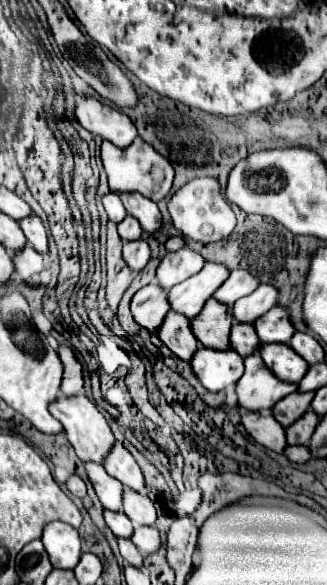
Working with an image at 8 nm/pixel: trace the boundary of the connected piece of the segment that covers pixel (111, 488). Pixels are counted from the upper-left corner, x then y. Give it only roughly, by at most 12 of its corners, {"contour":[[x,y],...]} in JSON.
{"contour":[[86,466],[102,506],[122,510],[124,486],[104,466]]}

